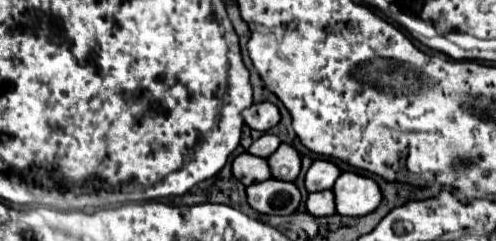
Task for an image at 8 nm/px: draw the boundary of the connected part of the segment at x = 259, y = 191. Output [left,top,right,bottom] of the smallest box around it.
[246,179,302,215]

